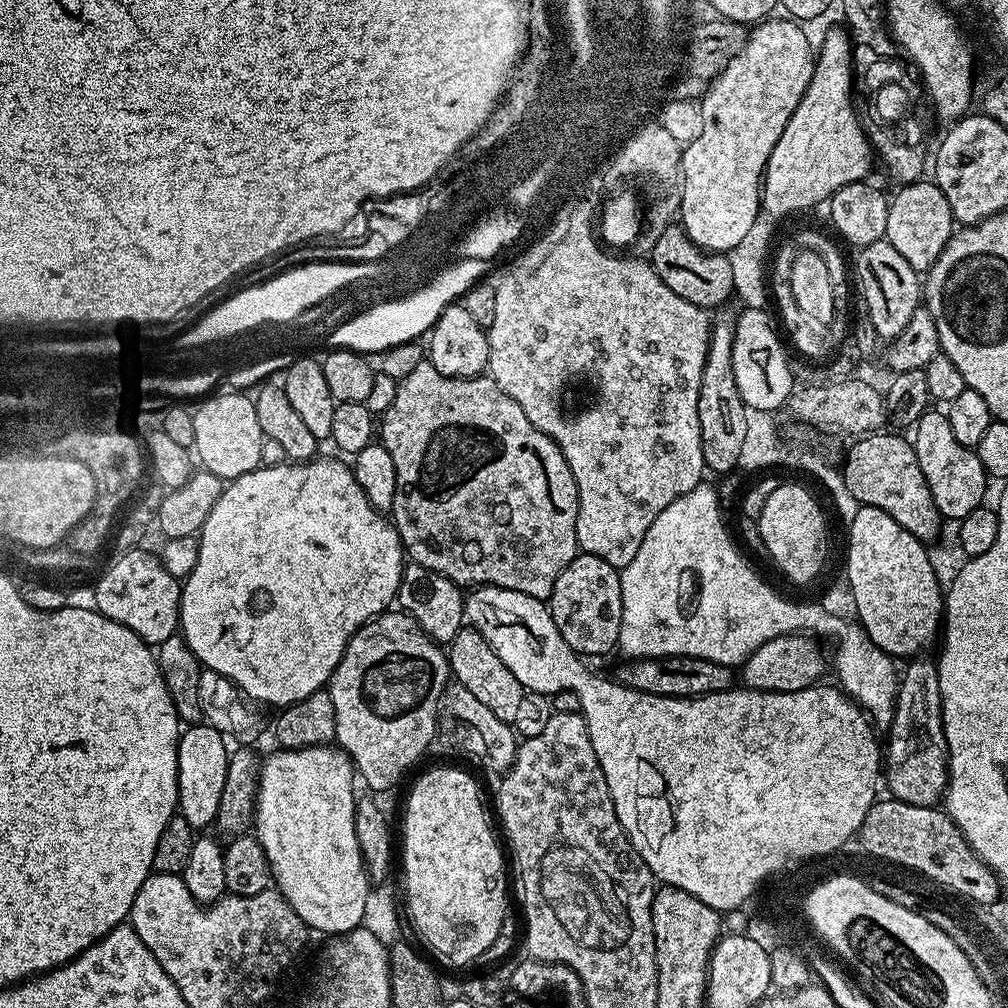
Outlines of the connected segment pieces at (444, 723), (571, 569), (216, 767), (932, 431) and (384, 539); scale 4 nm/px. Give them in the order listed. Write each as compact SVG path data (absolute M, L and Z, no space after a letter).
M452 682L444 689L444 694L440 697L438 736L454 751L477 760L482 767L489 768L492 772L503 774L516 757L518 736L512 731L513 725L502 722L502 718L497 718L484 703L478 702L478 698L474 698L474 694L470 694L470 690L466 690L461 684Z
M577 553L558 576L548 605L558 632L577 655L584 658L600 656L619 645L622 620L620 572L605 559Z
M207 722L185 727L178 742L178 814L190 822L194 830L215 825L218 801L222 799L222 786L226 786L226 770L230 755L229 741L223 732L211 728Z
M929 410L922 413L920 420L914 426L915 432L914 443L918 454L918 466L922 466L922 474L926 474L926 486L930 486L934 506L940 511L941 517L952 522L959 522L962 518L966 518L966 514L970 514L970 510L981 507L985 503L984 491L987 490L988 484L990 485L990 477L984 471L982 462L976 457L975 451L962 446L962 442L954 438L954 430L950 430L950 422L943 411Z
M320 459L285 462L273 468L261 466L231 481L214 502L209 517L199 530L198 562L183 580L180 589L179 631L190 650L200 659L201 665L233 680L241 692L257 705L273 704L276 710L286 708L302 698L310 698L310 694L321 691L327 685L353 634L369 620L389 611L391 604L388 603L396 600L406 563L404 543L400 541L396 525L370 503L366 494L362 494L362 486L358 486L351 467L345 461L343 464L340 460Z

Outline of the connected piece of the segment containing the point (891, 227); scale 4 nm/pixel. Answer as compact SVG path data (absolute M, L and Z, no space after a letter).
M921 178L914 184L903 185L900 193L891 197L886 218L886 239L914 270L921 274L927 273L929 268L938 262L938 254L947 246L949 238L954 231L954 221L950 202L946 202L946 194L927 179Z

